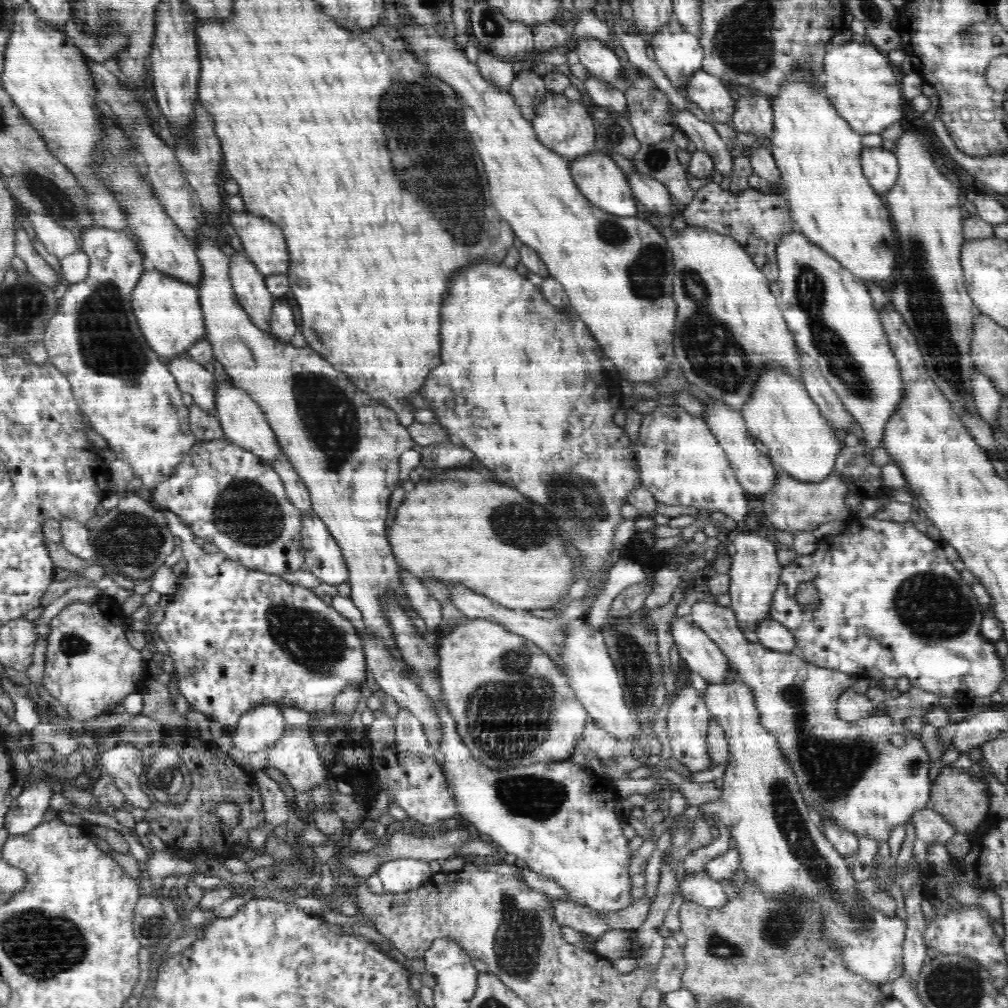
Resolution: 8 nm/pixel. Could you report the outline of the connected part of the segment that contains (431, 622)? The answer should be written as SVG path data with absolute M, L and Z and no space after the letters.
M402 567L399 568L399 572L400 577L402 577L404 593L410 601L410 607L424 619L424 625L426 625L428 632L434 630L444 620L440 602L428 593L424 583L416 576Z

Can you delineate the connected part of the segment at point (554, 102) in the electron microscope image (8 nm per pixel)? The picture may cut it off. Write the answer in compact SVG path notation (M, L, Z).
M548 93L546 98L542 99L542 102L536 104L534 120L532 120L531 126L540 143L569 161L595 152L597 122L593 117L590 117L587 108L579 101L570 102L562 94Z

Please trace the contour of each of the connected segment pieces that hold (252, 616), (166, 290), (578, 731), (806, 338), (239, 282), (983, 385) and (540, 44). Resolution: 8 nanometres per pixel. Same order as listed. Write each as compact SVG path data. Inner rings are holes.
M160 508L166 515L168 529L174 536L181 538L181 547L183 550L184 562L187 564L186 574L180 576L177 580L177 590L172 594L169 605L164 614L159 614L157 619L157 633L168 647L168 655L173 658L175 674L177 674L177 687L179 693L187 699L188 705L204 715L224 725L225 729L236 729L242 715L248 710L256 708L264 703L276 703L280 708L294 706L301 710L312 713L330 713L336 696L340 694L350 683L356 683L361 688L361 683L366 682L366 657L364 657L364 647L358 630L352 626L352 622L336 612L333 606L328 606L322 601L322 598L316 596L313 590L302 586L292 585L282 577L260 572L259 570L248 570L239 562L230 560L222 551L217 553L208 553L194 543L195 535L173 512Z
M149 268L142 273L130 297L139 329L150 348L163 361L186 353L195 342L204 339L206 329L199 303L199 290L192 283Z
M484 618L458 624L440 645L442 699L474 759L492 770L573 756L589 715L556 662L534 642Z
M798 229L786 232L776 245L779 268L777 283L781 288L780 310L798 348L818 363L824 379L862 427L865 436L862 443L865 444L865 448L870 450L880 447L886 422L904 396L904 381L900 377L898 361L888 346L884 329L880 324L879 311L872 303L867 285L845 269L833 256L809 242Z
M245 251L230 254L229 275L240 306L262 332L274 337L270 327L274 296L267 289L266 277L248 260Z
M974 369L971 373L971 391L975 410L990 426L995 425L996 412L1003 397L1002 393L1000 393L998 387L993 384L993 381L988 376L981 374L977 369Z
M578 17L572 18L563 25L557 21L536 23L531 29L535 42L535 50L550 52L566 48L566 40L570 32L574 32Z

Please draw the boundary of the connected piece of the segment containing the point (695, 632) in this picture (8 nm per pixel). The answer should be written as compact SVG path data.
M689 617L675 618L670 632L680 653L681 662L691 671L698 672L710 683L723 683L729 679L729 659L707 634L696 627Z

